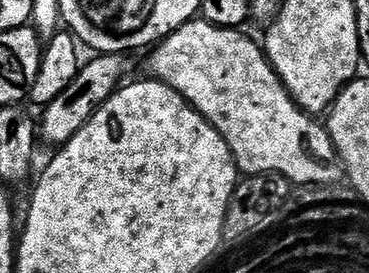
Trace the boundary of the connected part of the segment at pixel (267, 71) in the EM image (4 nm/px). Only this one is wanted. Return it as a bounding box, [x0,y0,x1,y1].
[148,17,343,185]

